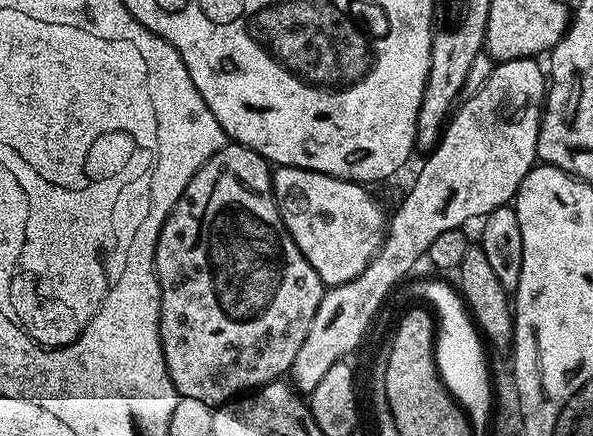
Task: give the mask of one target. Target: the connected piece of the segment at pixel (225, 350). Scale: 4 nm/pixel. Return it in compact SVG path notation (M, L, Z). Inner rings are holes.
M225 144L221 150L214 152L214 156L210 156L210 160L206 160L206 164L198 168L190 184L186 184L186 192L182 192L170 216L166 216L162 224L162 232L158 236L156 245L154 265L156 279L160 285L158 295L160 343L170 380L179 397L202 400L202 404L213 408L219 408L245 392L255 392L261 386L269 386L270 383L283 379L291 371L294 356L298 356L298 348L302 348L302 340L306 340L306 332L310 332L310 320L314 320L314 312L318 312L318 304L322 304L322 296L326 289L318 272L310 268L306 256L302 256L298 244L294 244L286 224L282 224L276 197L272 195L270 164L258 152L239 144Z

